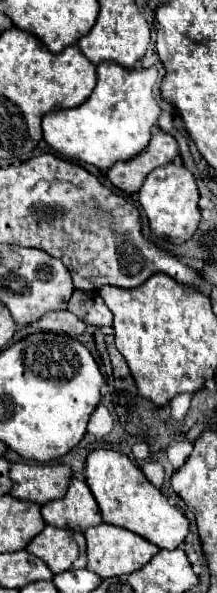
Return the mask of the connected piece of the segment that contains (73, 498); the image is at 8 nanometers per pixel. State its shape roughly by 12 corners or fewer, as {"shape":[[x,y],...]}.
{"shape":[[72,478],[60,500],[46,502],[46,524],[86,530],[102,522],[84,480]]}

